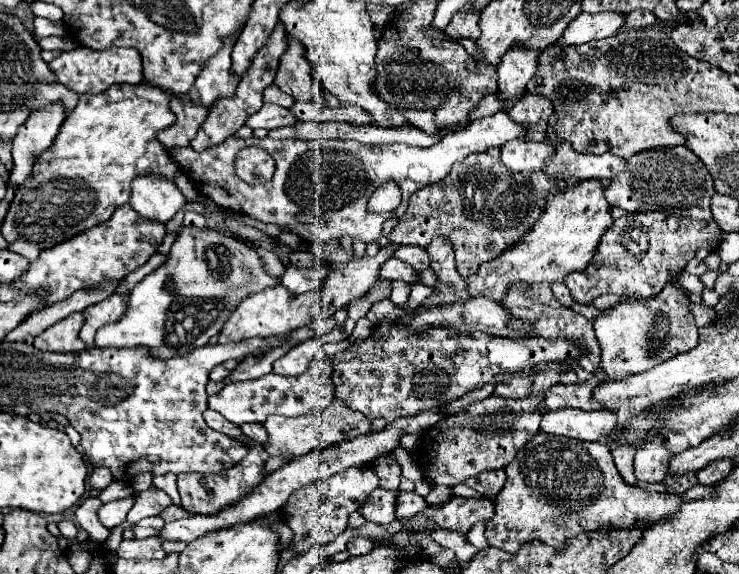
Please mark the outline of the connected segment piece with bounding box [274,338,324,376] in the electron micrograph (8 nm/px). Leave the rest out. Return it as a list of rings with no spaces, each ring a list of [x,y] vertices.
[[[312,338],[312,340],[306,340],[302,344],[298,344],[288,354],[284,354],[282,358],[278,358],[274,362],[274,372],[282,374],[282,376],[300,376],[300,374],[304,374],[308,370],[310,362],[324,354],[322,344],[324,342],[320,338]]]

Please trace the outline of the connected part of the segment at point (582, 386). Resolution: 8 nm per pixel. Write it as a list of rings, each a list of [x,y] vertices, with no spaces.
[[[592,374],[592,378],[584,382],[578,380],[576,384],[556,384],[544,394],[538,410],[548,412],[548,410],[566,408],[566,406],[580,408],[580,410],[602,410],[602,406],[598,406],[592,400],[592,390],[596,384],[600,384],[600,380],[604,380],[602,374]]]

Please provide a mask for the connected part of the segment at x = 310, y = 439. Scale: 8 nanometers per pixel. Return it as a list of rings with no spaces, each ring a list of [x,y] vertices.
[[[334,398],[332,404],[326,410],[312,410],[304,416],[278,416],[278,414],[270,414],[268,420],[264,422],[270,438],[268,438],[268,452],[270,456],[276,454],[284,454],[288,458],[296,458],[302,456],[306,452],[312,452],[316,448],[324,448],[324,446],[332,446],[350,438],[356,438],[360,434],[368,434],[370,432],[370,420],[364,418],[360,412],[350,410],[344,400]]]

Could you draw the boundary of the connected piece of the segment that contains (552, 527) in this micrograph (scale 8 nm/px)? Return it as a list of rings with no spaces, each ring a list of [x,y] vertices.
[[[538,432],[504,468],[506,484],[494,498],[496,514],[486,522],[490,546],[518,554],[522,544],[540,540],[558,552],[566,550],[566,540],[582,532],[608,534],[616,528],[646,528],[648,524],[672,518],[684,502],[700,500],[716,492],[714,486],[694,486],[682,496],[656,494],[640,486],[624,484],[610,448],[602,442],[584,442]]]

